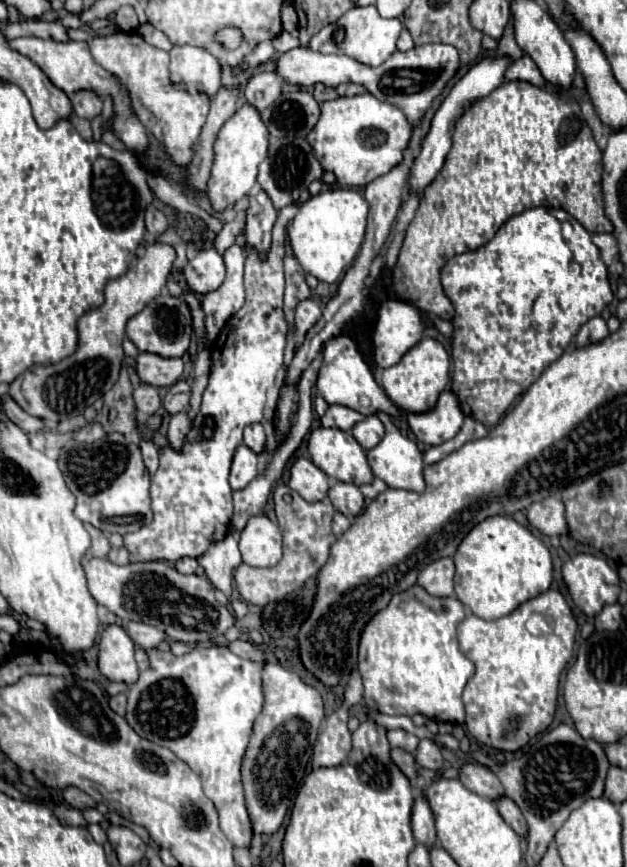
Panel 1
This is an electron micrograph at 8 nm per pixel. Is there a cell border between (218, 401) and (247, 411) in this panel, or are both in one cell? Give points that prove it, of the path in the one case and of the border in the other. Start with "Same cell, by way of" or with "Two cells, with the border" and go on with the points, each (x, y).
Same cell, by way of (233, 405)

